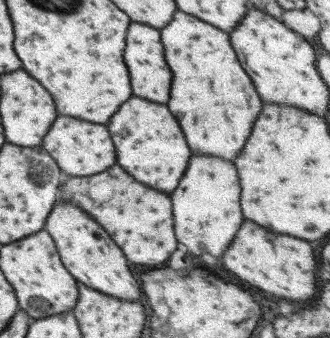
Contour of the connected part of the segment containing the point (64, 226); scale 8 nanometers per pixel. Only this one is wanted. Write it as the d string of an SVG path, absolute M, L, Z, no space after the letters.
M59 200L50 209L43 228L51 236L62 266L78 283L120 300L139 300L138 282L130 273L122 252L90 216L82 214L82 208Z

